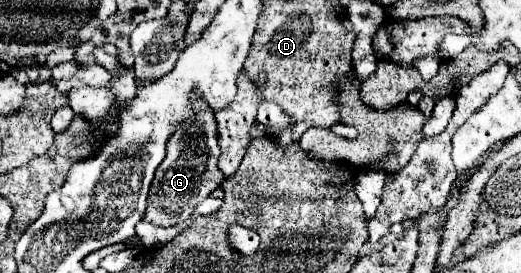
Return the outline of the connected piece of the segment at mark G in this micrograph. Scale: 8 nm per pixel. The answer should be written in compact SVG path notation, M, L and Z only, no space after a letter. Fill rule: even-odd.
M197 102L201 114L197 120L181 122L179 130L171 136L167 144L167 156L155 172L155 178L149 188L149 202L145 208L145 218L153 226L175 226L181 220L187 220L195 206L203 202L215 188L219 188L223 176L217 168L219 144L217 144L217 122L215 114L205 106L205 102Z

